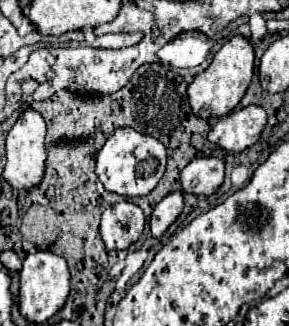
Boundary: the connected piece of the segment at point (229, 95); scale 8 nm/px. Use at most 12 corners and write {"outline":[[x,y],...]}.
{"outline":[[234,35],[188,85],[198,117],[224,117],[254,75],[254,49]]}

